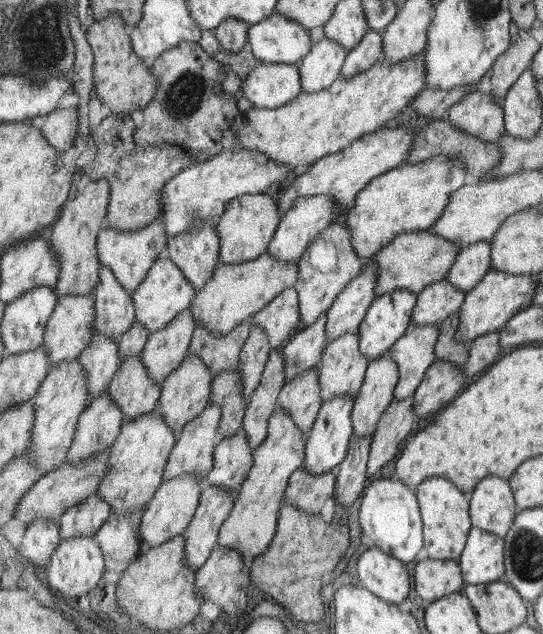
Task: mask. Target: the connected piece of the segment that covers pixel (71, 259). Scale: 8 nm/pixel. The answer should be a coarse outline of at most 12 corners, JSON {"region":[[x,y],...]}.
{"region":[[92,180],[67,201],[49,244],[58,299],[100,283],[98,235],[110,182]]}

